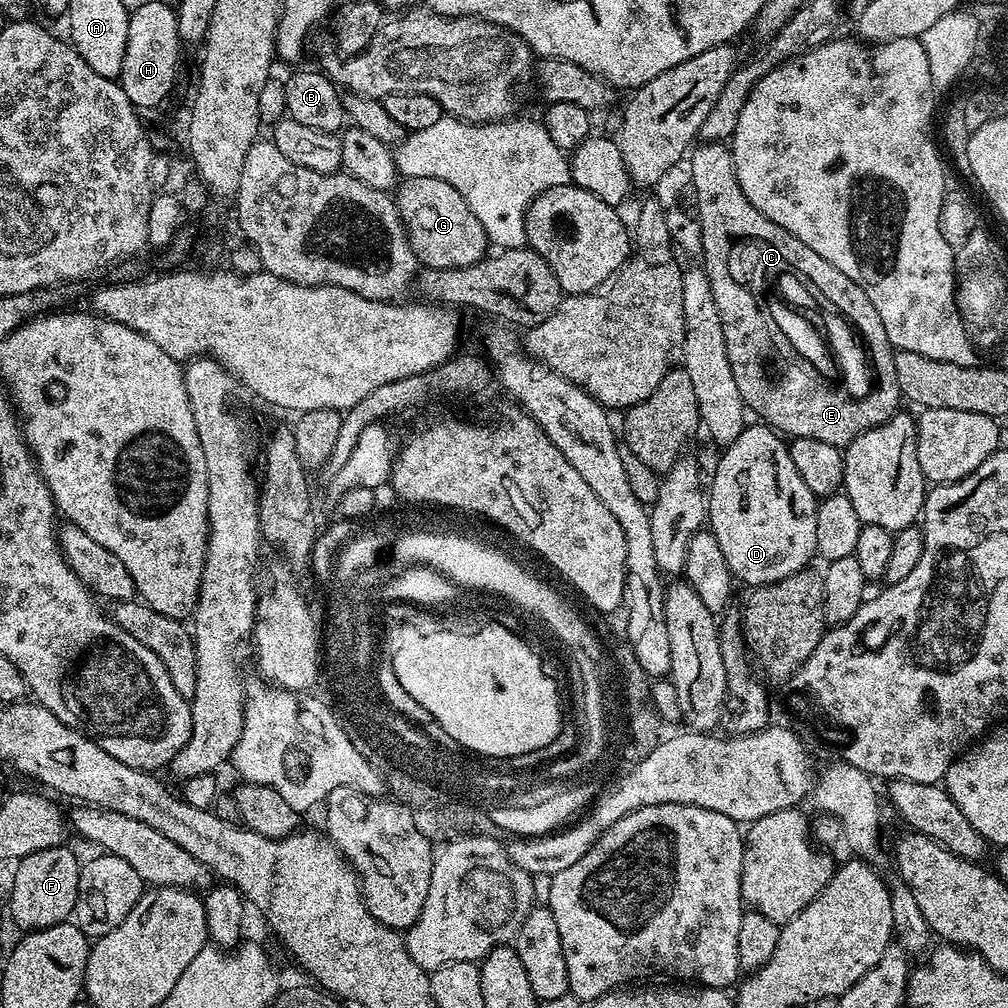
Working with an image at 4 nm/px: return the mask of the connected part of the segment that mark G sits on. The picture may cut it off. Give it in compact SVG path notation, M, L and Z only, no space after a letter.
M404 178L399 181L394 192L396 209L400 212L400 221L404 224L404 233L408 235L410 246L414 250L417 261L426 268L461 268L484 259L489 251L488 235L482 230L482 222L474 218L474 210L466 206L466 198L450 186L450 182L442 182L442 178Z

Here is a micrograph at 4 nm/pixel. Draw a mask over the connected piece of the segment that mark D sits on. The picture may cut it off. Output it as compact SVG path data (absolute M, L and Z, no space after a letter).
M763 422L749 423L738 438L728 444L720 453L720 461L712 472L712 488L706 492L706 524L722 546L722 558L737 581L747 586L776 584L795 572L803 572L816 556L818 542L818 518L816 506L818 497L802 482L802 474L790 458L785 437Z

